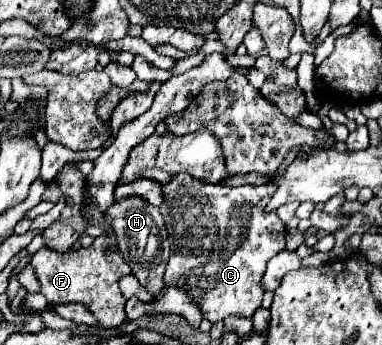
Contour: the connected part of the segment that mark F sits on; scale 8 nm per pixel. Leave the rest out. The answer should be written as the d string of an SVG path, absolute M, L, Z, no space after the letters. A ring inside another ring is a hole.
M113 230L95 238L95 242L89 248L79 248L67 254L41 248L31 258L31 264L41 282L41 294L49 300L49 304L79 302L93 312L93 316L99 320L103 328L115 328L125 322L125 298L117 282L121 276L125 276L125 270L129 270L129 266L119 254Z

